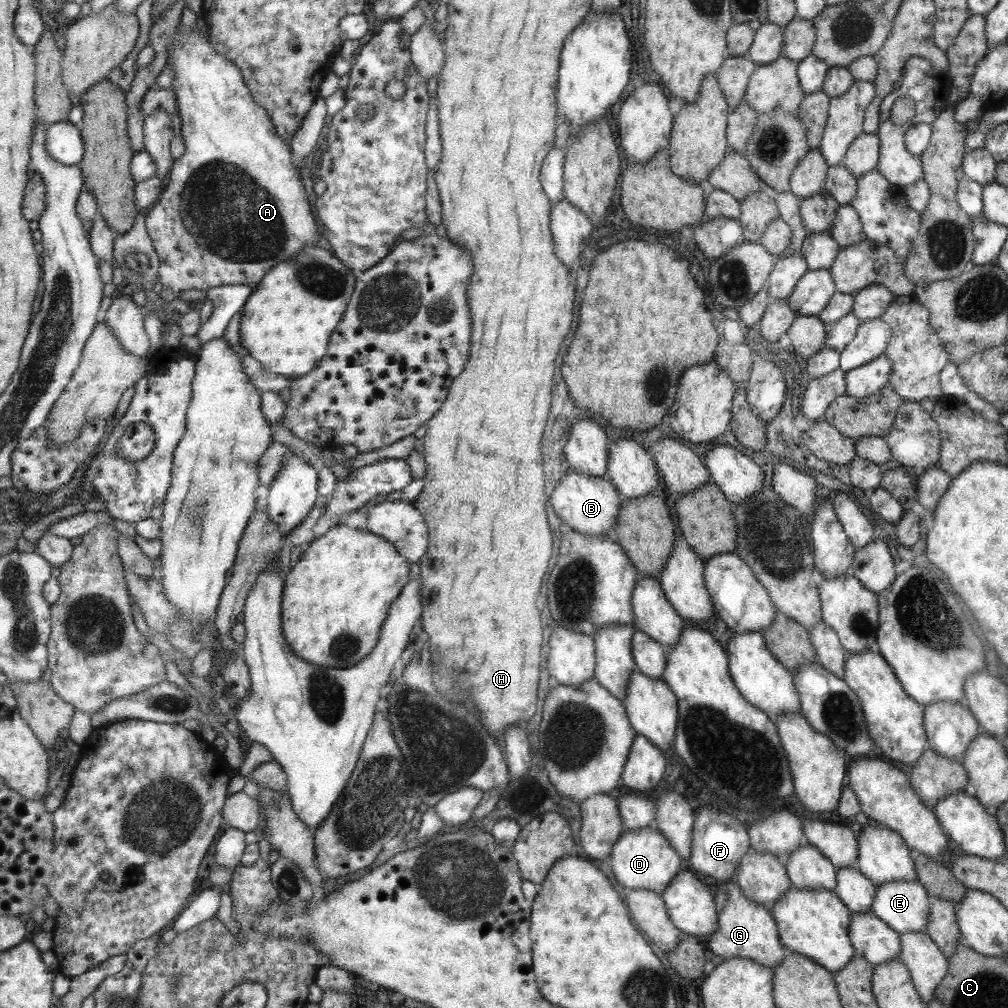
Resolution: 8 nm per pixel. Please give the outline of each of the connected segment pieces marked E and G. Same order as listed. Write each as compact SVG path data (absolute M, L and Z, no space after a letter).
M889 881L877 887L870 912L900 935L924 932L931 906L931 898L919 881Z
M733 880L720 884L716 894L716 910L720 924L709 936L702 939L705 948L723 959L741 957L753 959L760 966L775 968L788 956L788 950L780 942L780 930L771 911L752 902Z

